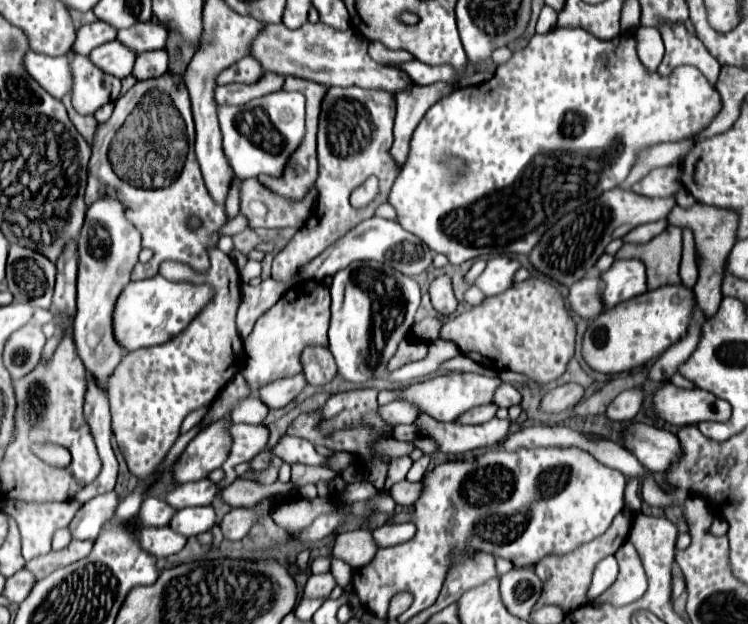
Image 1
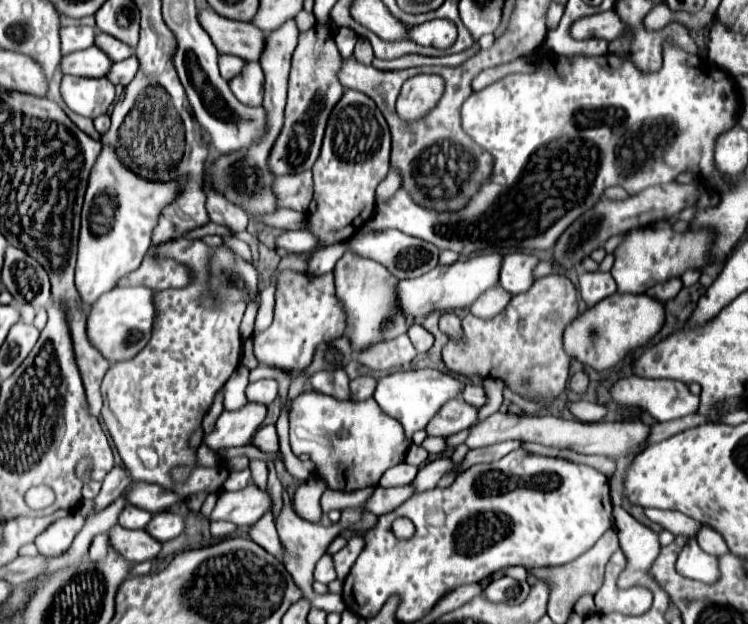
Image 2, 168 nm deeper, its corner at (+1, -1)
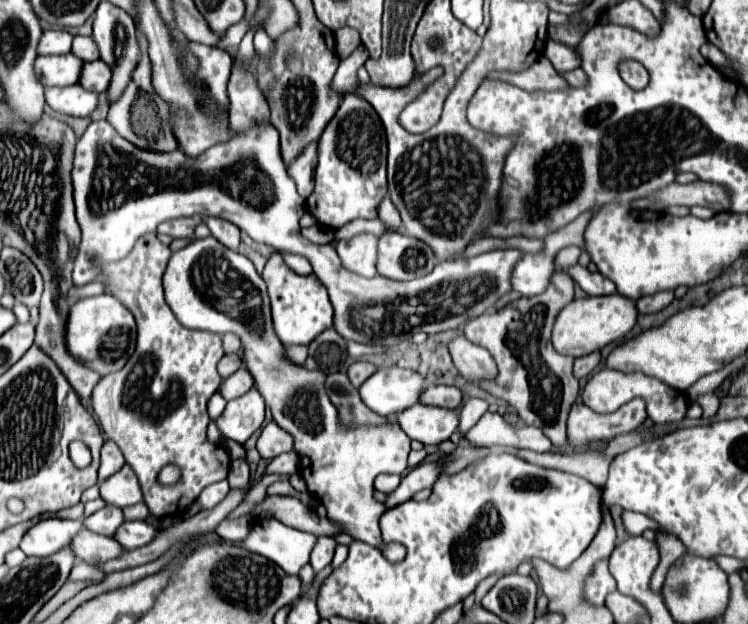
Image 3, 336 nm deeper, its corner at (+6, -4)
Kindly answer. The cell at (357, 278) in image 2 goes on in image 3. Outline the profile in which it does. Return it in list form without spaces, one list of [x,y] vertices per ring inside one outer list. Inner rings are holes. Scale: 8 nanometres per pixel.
[[[360,235],[348,241],[338,241],[336,251],[342,261],[342,267],[360,277],[376,275],[376,237]]]

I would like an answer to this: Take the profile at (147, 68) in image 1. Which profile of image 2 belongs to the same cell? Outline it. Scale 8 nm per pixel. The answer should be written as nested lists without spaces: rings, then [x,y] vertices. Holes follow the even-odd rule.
[[[125,58],[125,60],[121,60],[121,62],[113,62],[113,70],[109,70],[107,78],[109,78],[109,82],[113,82],[115,86],[117,86],[117,84],[127,86],[127,84],[133,80],[137,68],[139,68],[137,58]]]

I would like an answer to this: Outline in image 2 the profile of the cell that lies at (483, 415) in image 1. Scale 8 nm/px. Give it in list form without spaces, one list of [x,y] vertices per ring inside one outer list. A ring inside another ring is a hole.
[[[455,398],[453,402],[445,402],[445,406],[441,406],[441,410],[429,420],[429,426],[425,426],[425,432],[427,436],[449,438],[451,434],[471,428],[475,422],[477,408],[469,406],[461,398]]]

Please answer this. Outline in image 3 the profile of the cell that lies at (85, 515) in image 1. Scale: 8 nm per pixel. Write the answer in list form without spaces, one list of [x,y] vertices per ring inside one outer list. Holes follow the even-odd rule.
[[[106,441],[104,449],[102,449],[102,463],[100,463],[100,471],[98,471],[98,483],[104,483],[108,477],[118,473],[122,467],[124,467],[124,457],[122,457],[120,449],[112,441]]]

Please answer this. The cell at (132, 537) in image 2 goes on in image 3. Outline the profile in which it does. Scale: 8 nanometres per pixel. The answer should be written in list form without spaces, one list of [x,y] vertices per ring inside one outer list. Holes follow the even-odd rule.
[[[82,529],[72,539],[72,549],[76,549],[76,557],[80,557],[92,565],[108,563],[126,551],[114,537],[92,533],[88,529]]]

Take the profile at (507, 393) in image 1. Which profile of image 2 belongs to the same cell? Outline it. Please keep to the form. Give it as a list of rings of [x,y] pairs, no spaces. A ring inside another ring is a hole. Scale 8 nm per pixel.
[[[465,384],[465,390],[461,392],[461,398],[467,402],[467,404],[471,404],[471,406],[475,406],[475,408],[479,408],[479,406],[483,406],[485,404],[485,392],[483,392],[483,386],[475,386],[475,384]]]

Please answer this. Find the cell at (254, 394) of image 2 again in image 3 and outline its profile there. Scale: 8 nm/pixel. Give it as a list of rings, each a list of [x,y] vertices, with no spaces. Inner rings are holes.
[[[240,367],[234,375],[230,375],[228,379],[222,381],[220,393],[224,395],[226,401],[232,401],[236,397],[242,397],[244,393],[248,393],[248,389],[252,389],[256,385],[256,381],[252,379],[250,371],[246,367]]]

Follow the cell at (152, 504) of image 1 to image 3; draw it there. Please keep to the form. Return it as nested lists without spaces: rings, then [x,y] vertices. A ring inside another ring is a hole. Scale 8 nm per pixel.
[[[106,505],[104,509],[96,511],[94,515],[90,515],[88,519],[84,519],[84,525],[100,535],[114,535],[118,531],[118,527],[124,523],[124,513],[122,509],[116,509],[112,505]]]

